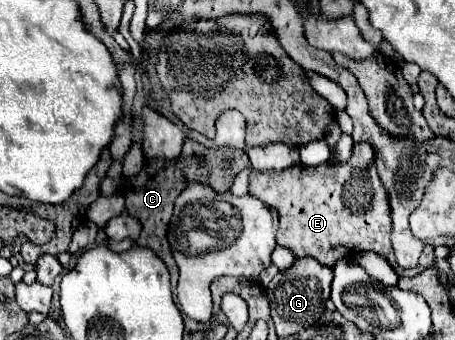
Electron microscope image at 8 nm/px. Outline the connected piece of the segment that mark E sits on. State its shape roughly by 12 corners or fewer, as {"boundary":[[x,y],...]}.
{"boundary":[[374,147],[346,163],[250,173],[278,245],[322,265],[376,251],[398,275]]}

